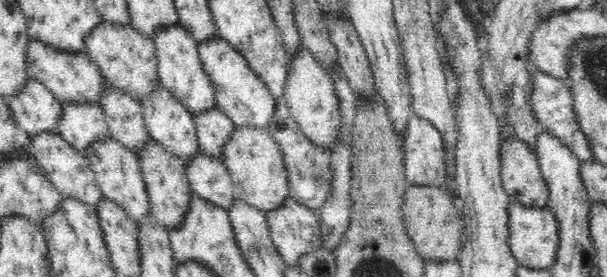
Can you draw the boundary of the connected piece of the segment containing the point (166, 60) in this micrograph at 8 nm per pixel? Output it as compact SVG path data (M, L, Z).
M179 25L163 26L151 39L156 47L157 73L159 73L161 85L194 115L201 114L209 108L215 108L216 88L203 69L198 50L199 43L191 37L191 34Z

